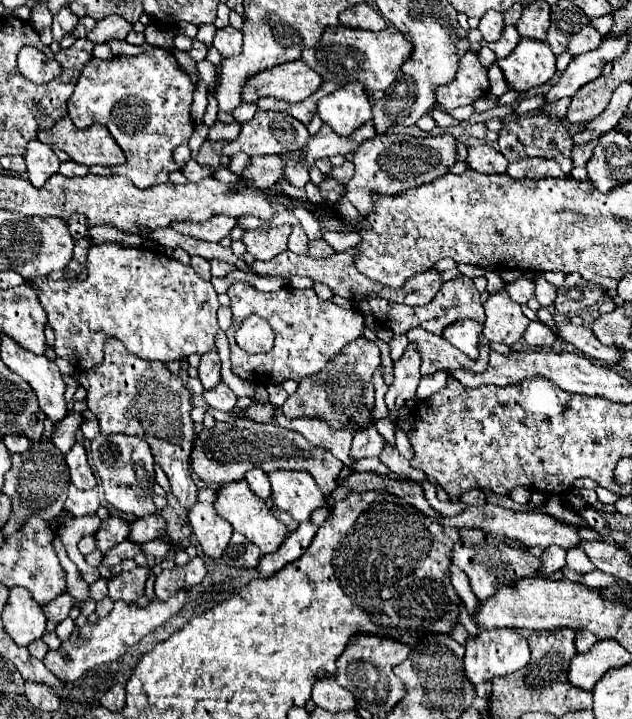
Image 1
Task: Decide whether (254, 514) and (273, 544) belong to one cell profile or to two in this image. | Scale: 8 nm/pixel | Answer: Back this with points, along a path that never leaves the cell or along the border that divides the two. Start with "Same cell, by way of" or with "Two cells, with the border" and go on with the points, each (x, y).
Same cell, by way of (267, 534)

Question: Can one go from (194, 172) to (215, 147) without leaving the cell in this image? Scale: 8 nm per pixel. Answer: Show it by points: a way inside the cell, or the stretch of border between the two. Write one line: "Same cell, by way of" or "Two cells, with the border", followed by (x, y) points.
Two cells, with the border (195, 160), (203, 166), (213, 167), (214, 169), (216, 169)

